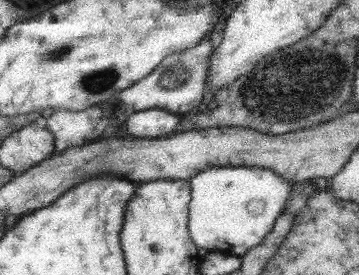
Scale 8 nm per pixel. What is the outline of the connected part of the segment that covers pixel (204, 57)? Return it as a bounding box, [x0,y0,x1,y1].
[117,32,216,117]

